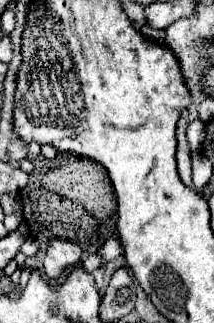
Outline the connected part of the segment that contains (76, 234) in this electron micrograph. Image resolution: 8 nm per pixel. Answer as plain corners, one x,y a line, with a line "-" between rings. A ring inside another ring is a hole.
58,153
54,159
38,155
32,157
32,163
34,171
30,173
26,189
20,191
20,201
30,233
38,241
38,253
34,257
42,259
48,239
54,237
76,241
84,249
84,255
94,255
108,237
116,235
116,195
106,169
96,161
74,153
-
58,197
72,201
72,207
80,209
78,215
74,213
74,223
62,223
62,205
58,207

